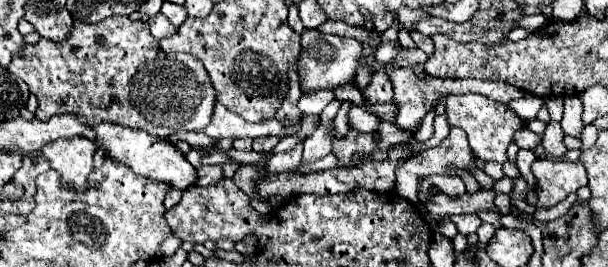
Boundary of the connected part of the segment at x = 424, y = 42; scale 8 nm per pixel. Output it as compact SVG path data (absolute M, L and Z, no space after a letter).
M413 30L413 32L411 32L411 38L415 40L417 48L421 48L427 56L431 56L431 54L433 54L433 40L431 40L429 36L425 36L425 34L421 34L421 32Z

